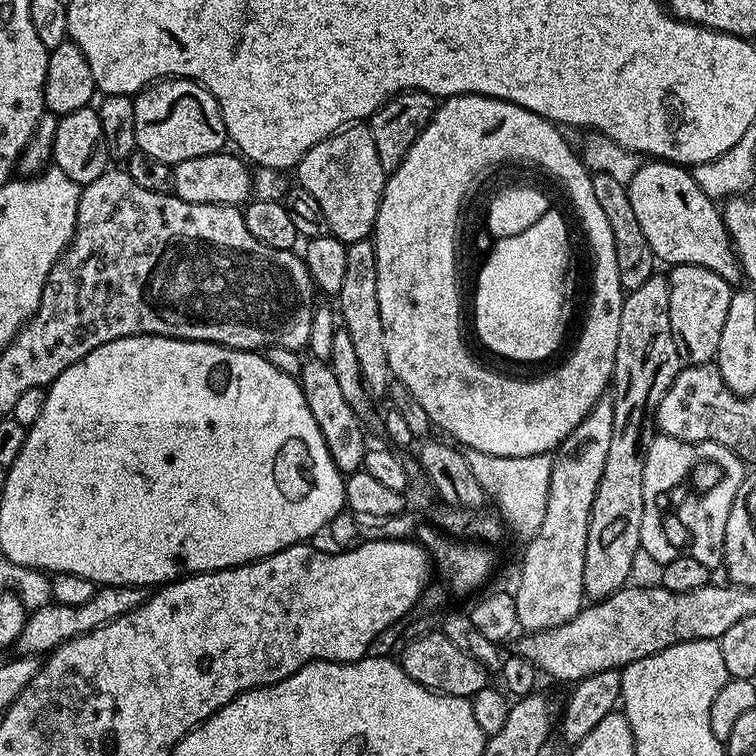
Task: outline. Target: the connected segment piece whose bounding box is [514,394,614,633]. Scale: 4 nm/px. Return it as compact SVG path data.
M605 394L598 398L598 402L594 402L594 406L586 414L586 418L582 418L582 422L578 422L578 426L574 426L574 430L570 435L560 443L559 448L555 449L552 456L552 469L550 470L550 490L546 498L546 518L542 518L542 526L538 526L538 530L534 534L534 538L527 541L524 552L524 561L520 564L520 581L514 587L514 595L516 605L518 606L518 622L520 628L525 633L541 632L547 628L557 628L566 622L570 622L570 618L574 618L580 613L581 608L585 607L586 597L584 594L584 579L582 578L582 570L586 566L586 534L590 530L590 514L594 506L594 494L598 490L598 482L602 478L602 470L606 470L606 454L610 454L610 437L614 435L614 402L611 395Z

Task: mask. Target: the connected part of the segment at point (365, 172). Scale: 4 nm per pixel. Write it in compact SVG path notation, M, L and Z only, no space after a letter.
M357 122L326 137L301 158L294 175L300 179L297 180L299 187L310 190L318 206L322 206L331 235L347 245L373 235L386 174L382 162L378 162L378 146L374 146L371 127Z

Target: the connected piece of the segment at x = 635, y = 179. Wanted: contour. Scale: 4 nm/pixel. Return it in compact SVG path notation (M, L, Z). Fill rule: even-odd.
M652 158L641 163L626 187L630 206L634 206L642 234L646 234L646 242L650 242L650 250L657 261L664 263L665 260L668 266L702 266L714 270L714 274L730 285L741 283L740 263L728 237L721 209L715 199L702 192L687 167Z

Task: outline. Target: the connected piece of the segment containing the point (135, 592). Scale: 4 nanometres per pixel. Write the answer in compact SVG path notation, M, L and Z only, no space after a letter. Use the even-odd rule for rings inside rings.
M105 584L97 587L94 598L82 602L82 606L64 606L55 602L43 604L40 608L28 612L28 620L14 645L15 651L22 656L39 657L47 654L58 645L65 644L67 640L85 636L98 626L142 606L149 595L149 589L139 584Z

